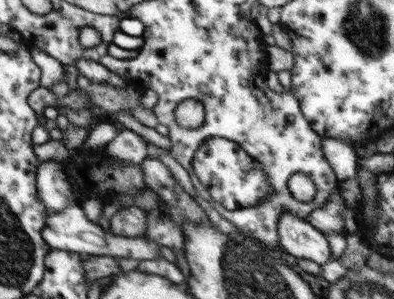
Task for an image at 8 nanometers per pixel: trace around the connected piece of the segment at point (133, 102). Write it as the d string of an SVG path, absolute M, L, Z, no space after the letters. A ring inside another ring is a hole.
M78 74L77 86L89 94L91 103L110 113L128 111L128 113L143 126L155 128L159 121L155 109L146 110L142 108L141 90L139 88L127 87L116 88L100 82L92 82L82 74Z

